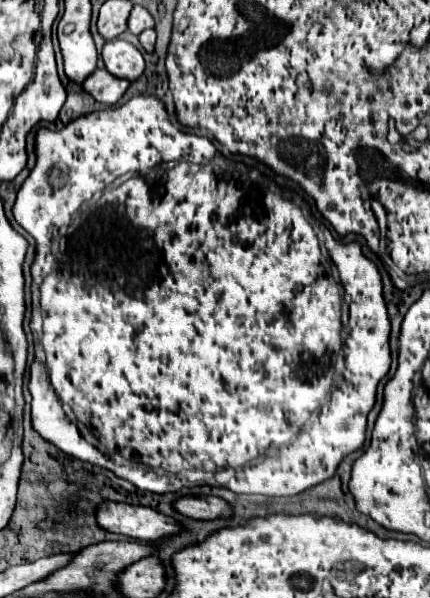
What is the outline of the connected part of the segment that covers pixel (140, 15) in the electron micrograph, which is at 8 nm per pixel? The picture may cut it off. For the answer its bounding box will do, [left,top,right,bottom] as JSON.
[128,5,154,35]

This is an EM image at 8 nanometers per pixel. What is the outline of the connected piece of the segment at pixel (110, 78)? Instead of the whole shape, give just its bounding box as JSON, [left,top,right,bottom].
[82,69,130,105]

